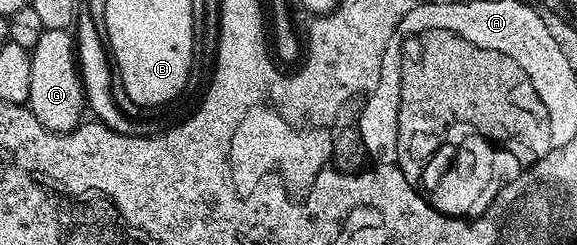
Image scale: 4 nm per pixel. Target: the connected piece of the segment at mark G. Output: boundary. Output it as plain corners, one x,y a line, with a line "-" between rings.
44,30
31,50
31,93
27,106
49,131
73,131
81,126
87,106
75,54
75,39
69,31

